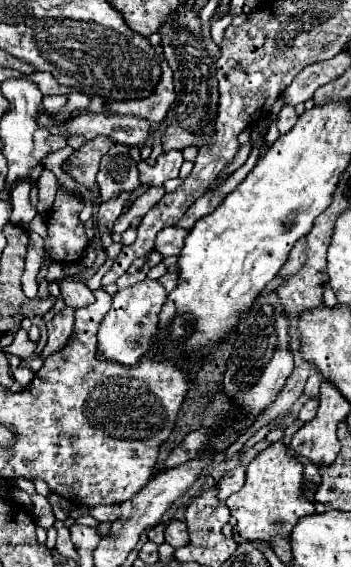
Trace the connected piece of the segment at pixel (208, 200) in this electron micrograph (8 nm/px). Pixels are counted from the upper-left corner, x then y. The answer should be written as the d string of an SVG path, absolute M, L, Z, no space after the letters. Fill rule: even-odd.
M260 144L252 148L252 152L250 152L250 156L248 156L248 162L246 162L242 168L238 168L232 176L228 176L228 180L226 180L216 192L206 192L204 196L200 196L200 198L192 204L192 208L186 210L186 214L182 216L182 220L180 220L176 226L184 228L184 230L190 230L198 218L202 218L204 214L212 212L212 210L246 178L246 174L256 166L256 162L258 162L258 148L260 148Z

